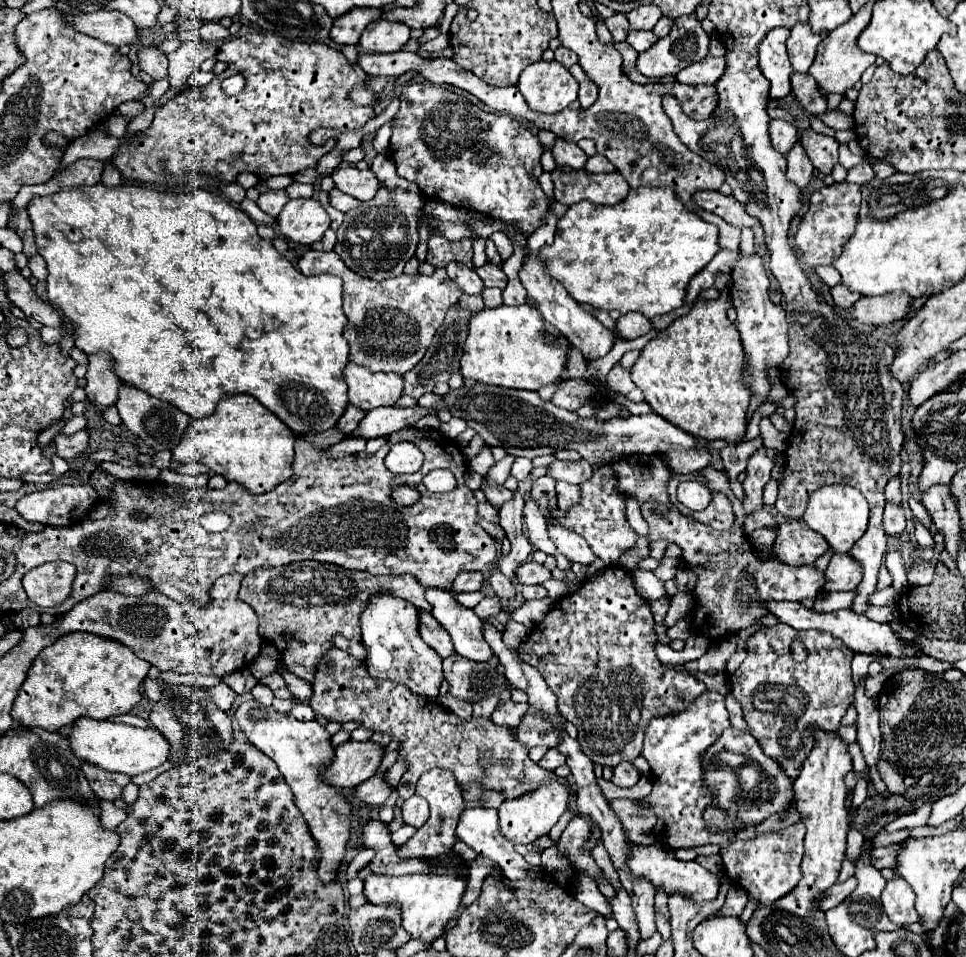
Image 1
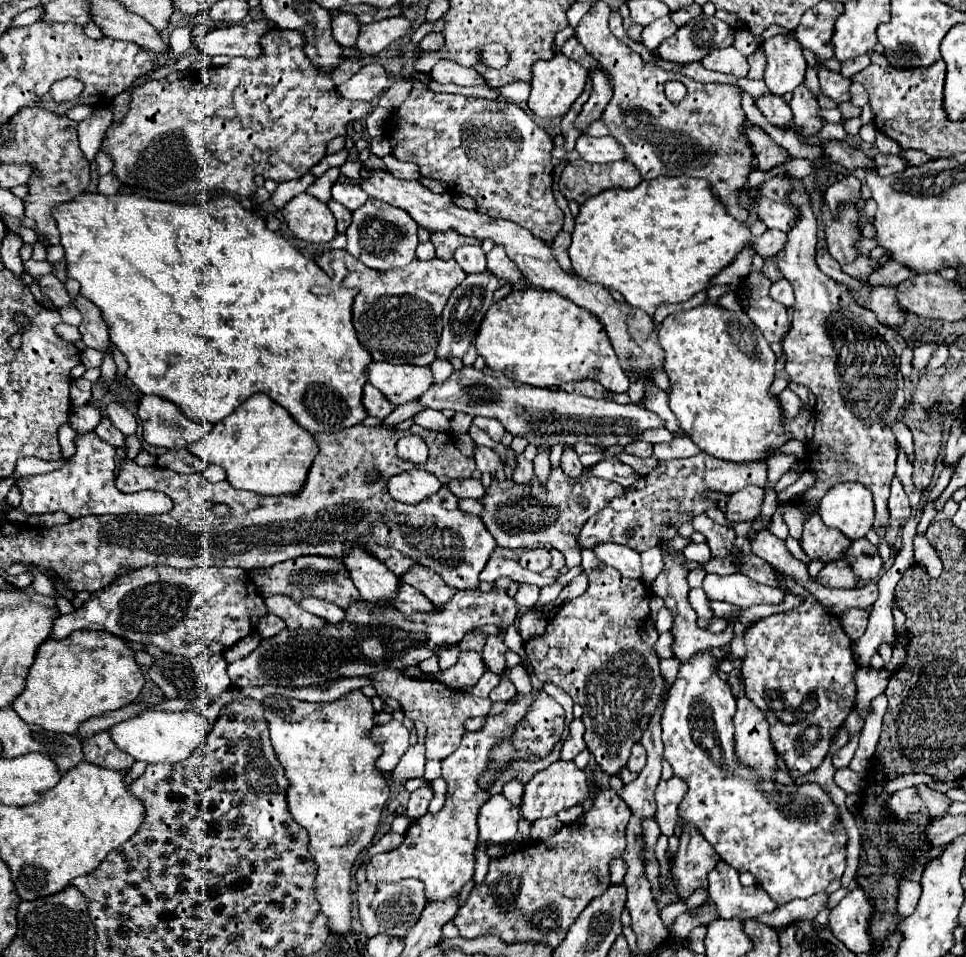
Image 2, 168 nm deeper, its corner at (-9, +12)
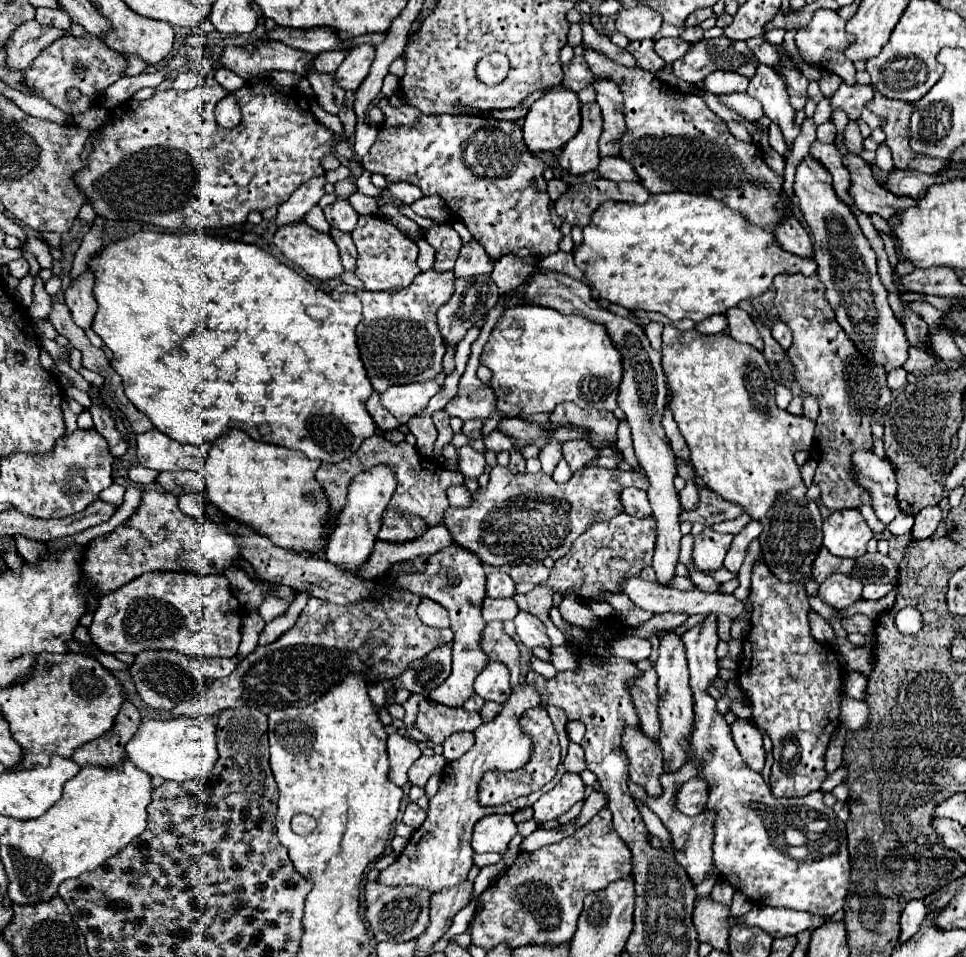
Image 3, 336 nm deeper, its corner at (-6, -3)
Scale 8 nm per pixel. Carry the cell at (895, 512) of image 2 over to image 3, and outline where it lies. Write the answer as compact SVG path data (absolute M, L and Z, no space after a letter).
M856 452L852 456L852 464L856 464L856 480L870 490L872 508L882 524L890 524L900 506L896 504L896 476L892 464L880 460L874 452Z

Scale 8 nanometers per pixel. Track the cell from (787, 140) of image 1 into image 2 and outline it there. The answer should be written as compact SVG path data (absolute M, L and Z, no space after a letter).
M761 95L757 101L755 101L757 109L769 119L771 125L775 127L783 127L785 123L789 123L793 117L791 117L791 109L789 105L783 101L783 97L775 97L775 95Z

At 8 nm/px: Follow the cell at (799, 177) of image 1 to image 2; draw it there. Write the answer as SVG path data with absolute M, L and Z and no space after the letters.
M801 83L793 91L793 99L789 105L793 111L795 125L801 127L799 135L815 135L823 127L823 121L817 117L819 105L815 101L815 95L805 87L805 83Z

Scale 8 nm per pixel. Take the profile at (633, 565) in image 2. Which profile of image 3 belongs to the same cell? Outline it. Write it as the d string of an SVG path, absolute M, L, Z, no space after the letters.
M638 576L630 578L622 578L620 580L620 592L624 592L638 608L642 610L648 610L652 614L658 614L658 612L676 612L676 614L714 614L718 618L718 634L722 640L728 640L728 630L732 626L732 622L746 614L748 608L746 608L746 602L738 600L734 594L724 594L724 592L702 592L702 590L690 590L690 592L682 592L682 590L676 590L676 588L662 588L658 582L648 582L648 580L642 580Z

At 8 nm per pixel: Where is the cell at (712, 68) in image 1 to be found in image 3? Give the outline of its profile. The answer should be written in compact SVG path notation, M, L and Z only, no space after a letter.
M712 72L710 76L706 76L702 86L704 86L704 90L718 94L718 96L722 92L746 92L748 78L740 76L736 72Z

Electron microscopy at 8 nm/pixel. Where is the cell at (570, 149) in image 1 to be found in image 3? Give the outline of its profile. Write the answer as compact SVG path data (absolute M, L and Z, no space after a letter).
M606 156L600 160L600 166L596 168L596 172L602 178L614 180L614 182L622 182L622 180L638 180L638 174L634 172L634 168L620 156Z

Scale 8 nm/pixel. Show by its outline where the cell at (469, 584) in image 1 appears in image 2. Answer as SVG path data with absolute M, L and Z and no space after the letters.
M493 555L493 557L489 559L489 563L485 565L485 569L483 569L483 573L481 573L479 579L493 583L493 581L497 581L499 577L509 577L509 579L515 581L515 583L531 583L531 585L539 585L539 587L545 585L545 581L543 581L541 575L523 569L523 567L519 565L519 561L505 559L505 557L495 557L495 555Z

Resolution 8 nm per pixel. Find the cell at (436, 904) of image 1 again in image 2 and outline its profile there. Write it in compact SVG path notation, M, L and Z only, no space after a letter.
M531 689L529 695L517 695L511 705L507 705L499 715L487 715L485 725L475 733L465 733L461 739L459 749L441 761L443 765L443 779L447 783L447 799L439 813L427 813L425 817L419 817L413 821L405 833L405 841L387 853L371 857L367 865L367 879L371 883L391 883L405 877L415 877L425 883L425 895L429 901L443 901L453 895L457 895L463 885L473 877L473 865L475 865L475 847L479 843L477 839L477 815L481 805L495 793L501 793L503 779L515 777L523 785L531 779L531 775L537 771L535 765L523 767L523 769L511 769L511 773L503 773L499 777L499 785L495 789L489 789L483 793L483 789L477 787L477 777L483 773L483 765L487 765L487 753L491 753L491 745L497 745L511 733L511 725L527 713L527 705L531 705L533 697L537 697L539 689Z

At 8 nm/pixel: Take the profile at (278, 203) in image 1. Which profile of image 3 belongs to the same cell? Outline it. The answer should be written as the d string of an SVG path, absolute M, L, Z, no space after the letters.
M314 178L304 182L284 204L278 206L278 214L276 214L277 227L288 222L296 222L302 220L304 214L316 206L320 202L320 198L324 196L324 178Z

